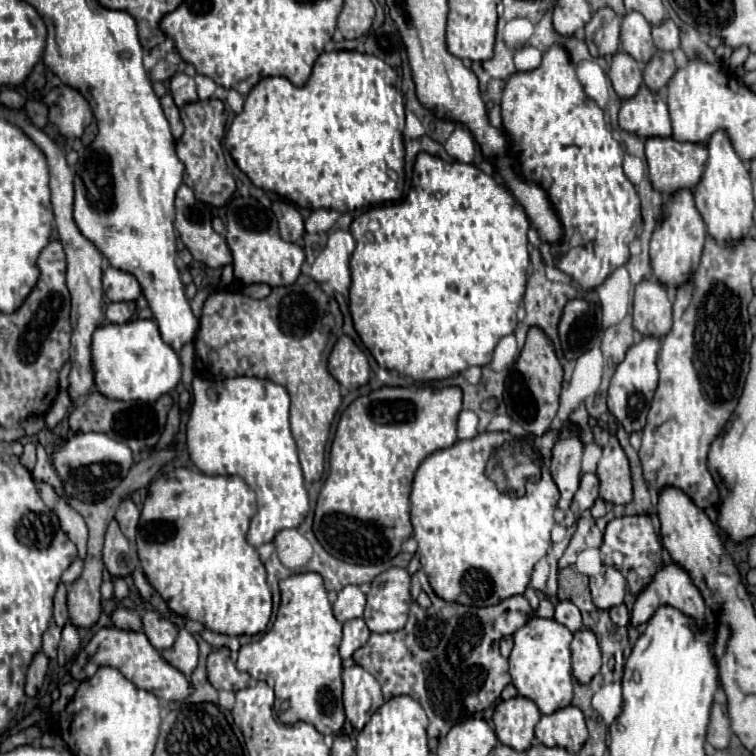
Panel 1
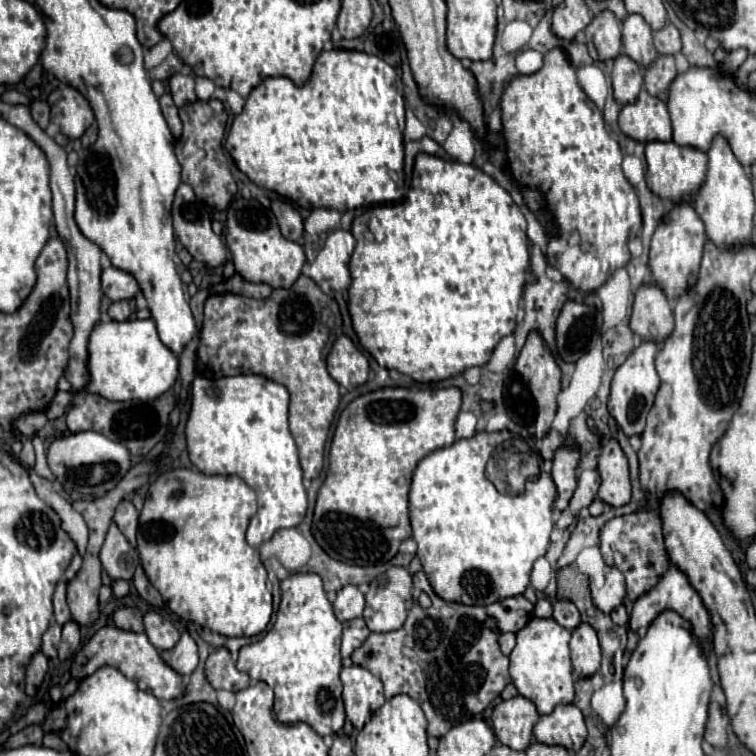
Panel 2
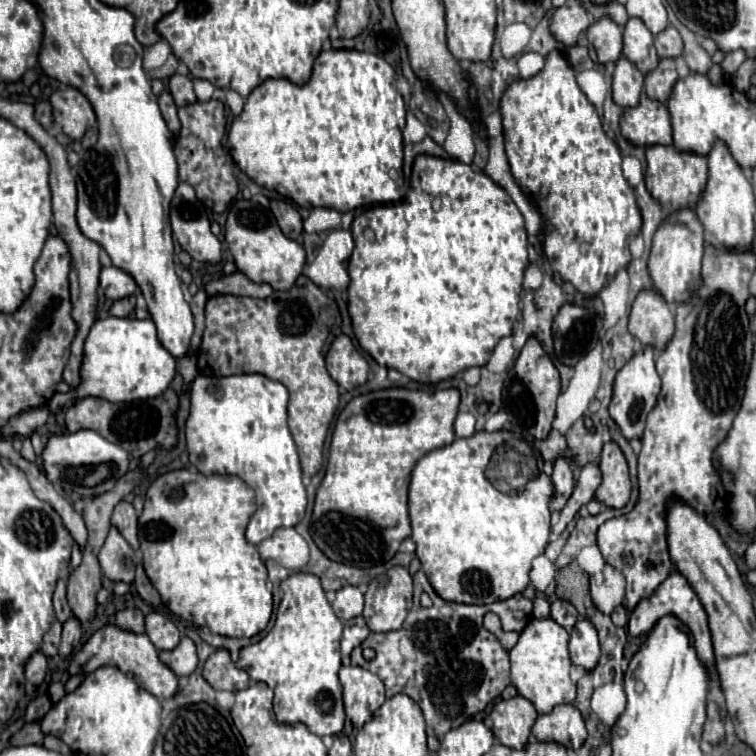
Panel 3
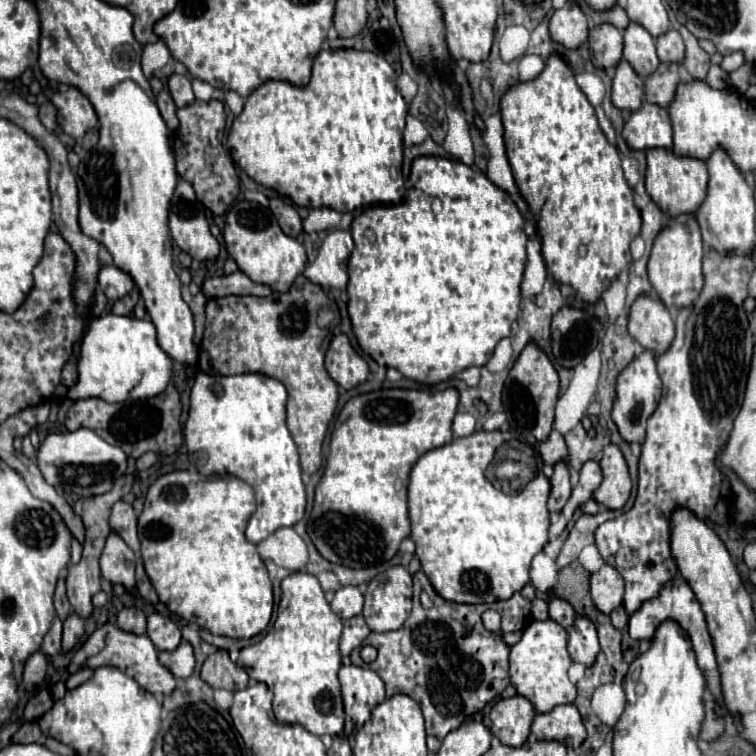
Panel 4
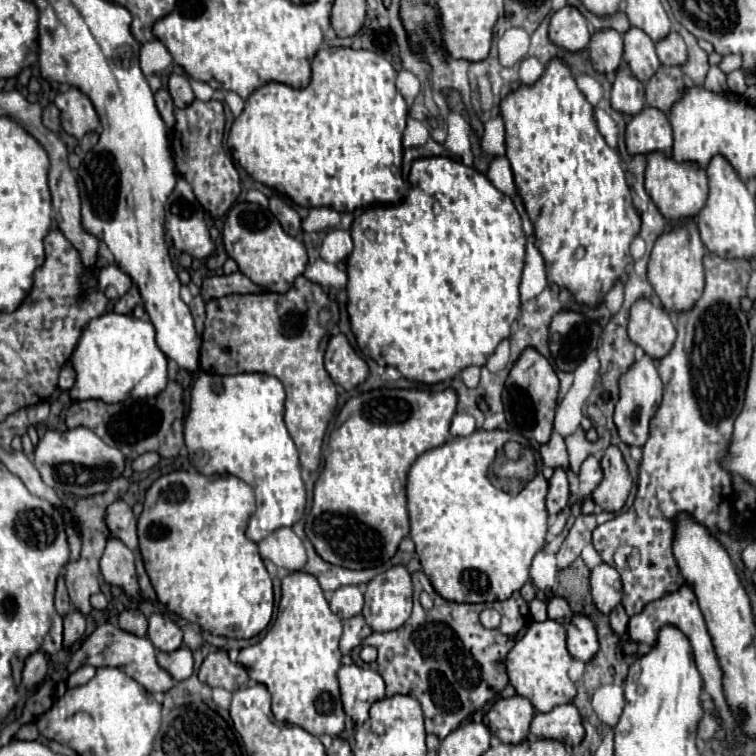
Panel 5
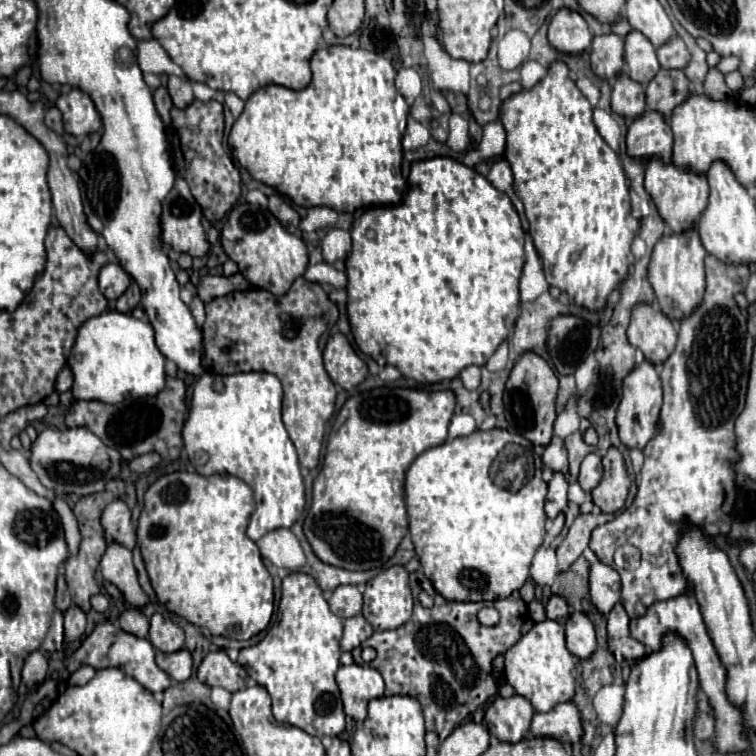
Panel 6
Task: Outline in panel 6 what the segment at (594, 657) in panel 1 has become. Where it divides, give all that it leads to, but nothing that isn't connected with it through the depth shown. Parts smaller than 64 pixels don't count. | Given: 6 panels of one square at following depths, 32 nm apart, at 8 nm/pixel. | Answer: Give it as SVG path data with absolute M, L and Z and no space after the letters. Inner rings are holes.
M570 614L566 622L566 646L580 660L588 658L596 650L594 626L586 614Z

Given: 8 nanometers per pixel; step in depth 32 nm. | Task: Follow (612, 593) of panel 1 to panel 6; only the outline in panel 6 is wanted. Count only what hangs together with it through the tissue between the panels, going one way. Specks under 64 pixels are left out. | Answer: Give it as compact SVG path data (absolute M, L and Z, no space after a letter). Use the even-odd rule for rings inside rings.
M602 562L590 566L590 598L604 616L612 610L620 600L620 576L614 568Z

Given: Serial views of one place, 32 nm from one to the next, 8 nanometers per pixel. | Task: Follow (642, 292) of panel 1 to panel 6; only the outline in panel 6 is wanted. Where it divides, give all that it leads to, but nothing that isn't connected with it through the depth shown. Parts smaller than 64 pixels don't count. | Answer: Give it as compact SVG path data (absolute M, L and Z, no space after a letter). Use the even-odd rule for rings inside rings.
M638 304L632 310L628 326L628 342L642 350L644 358L654 366L662 366L664 358L676 348L676 328L660 312L656 304Z

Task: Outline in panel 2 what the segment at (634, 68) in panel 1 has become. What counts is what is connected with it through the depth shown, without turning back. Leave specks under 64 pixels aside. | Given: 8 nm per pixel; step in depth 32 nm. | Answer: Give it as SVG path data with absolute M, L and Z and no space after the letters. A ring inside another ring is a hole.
M620 54L614 60L612 70L612 88L616 102L622 106L624 102L636 102L636 94L640 94L642 84L644 84L644 70L640 70L640 66L626 54Z

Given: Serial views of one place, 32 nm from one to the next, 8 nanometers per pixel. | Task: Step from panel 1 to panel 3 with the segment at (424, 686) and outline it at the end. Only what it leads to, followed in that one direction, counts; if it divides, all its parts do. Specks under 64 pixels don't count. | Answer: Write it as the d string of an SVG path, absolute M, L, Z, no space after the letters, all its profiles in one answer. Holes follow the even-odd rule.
M418 572L414 576L414 610L406 618L404 626L396 632L372 632L356 650L352 650L352 664L364 668L362 648L374 648L376 658L366 662L366 668L380 676L386 686L386 698L392 698L394 694L408 694L424 712L428 726L426 732L442 738L448 730L482 712L510 684L508 652L502 642L482 626L482 616L488 610L504 614L504 630L522 630L532 618L532 602L522 594L484 606L454 604L442 600L430 588L426 576ZM420 592L432 592L432 608L420 606ZM430 684L436 684L436 692L430 692Z

